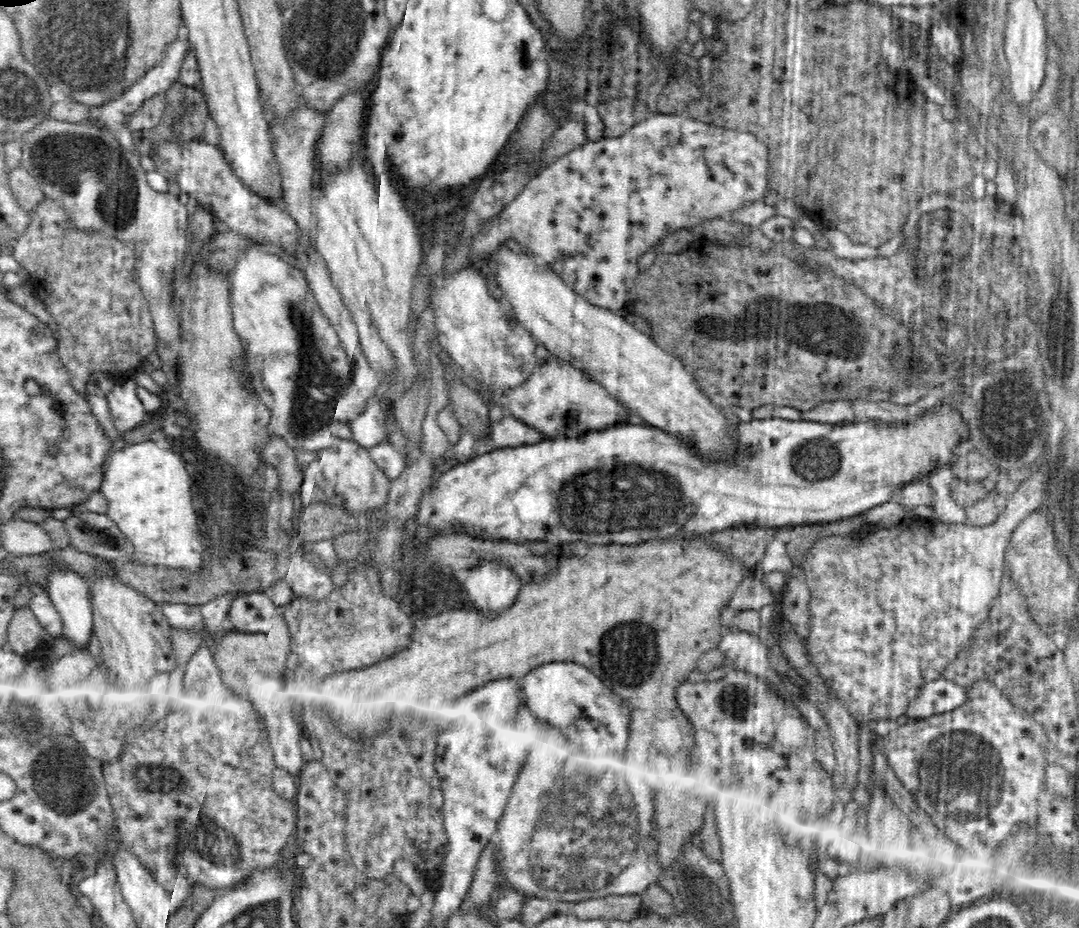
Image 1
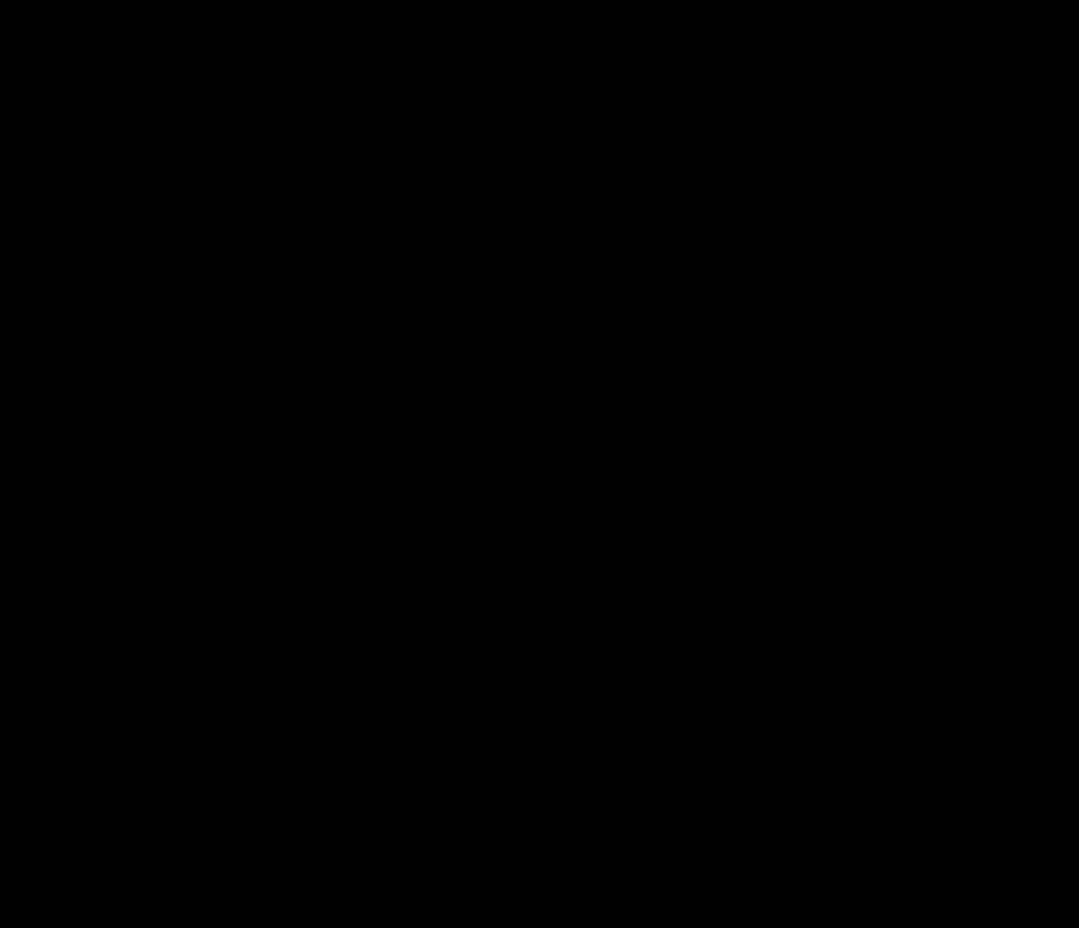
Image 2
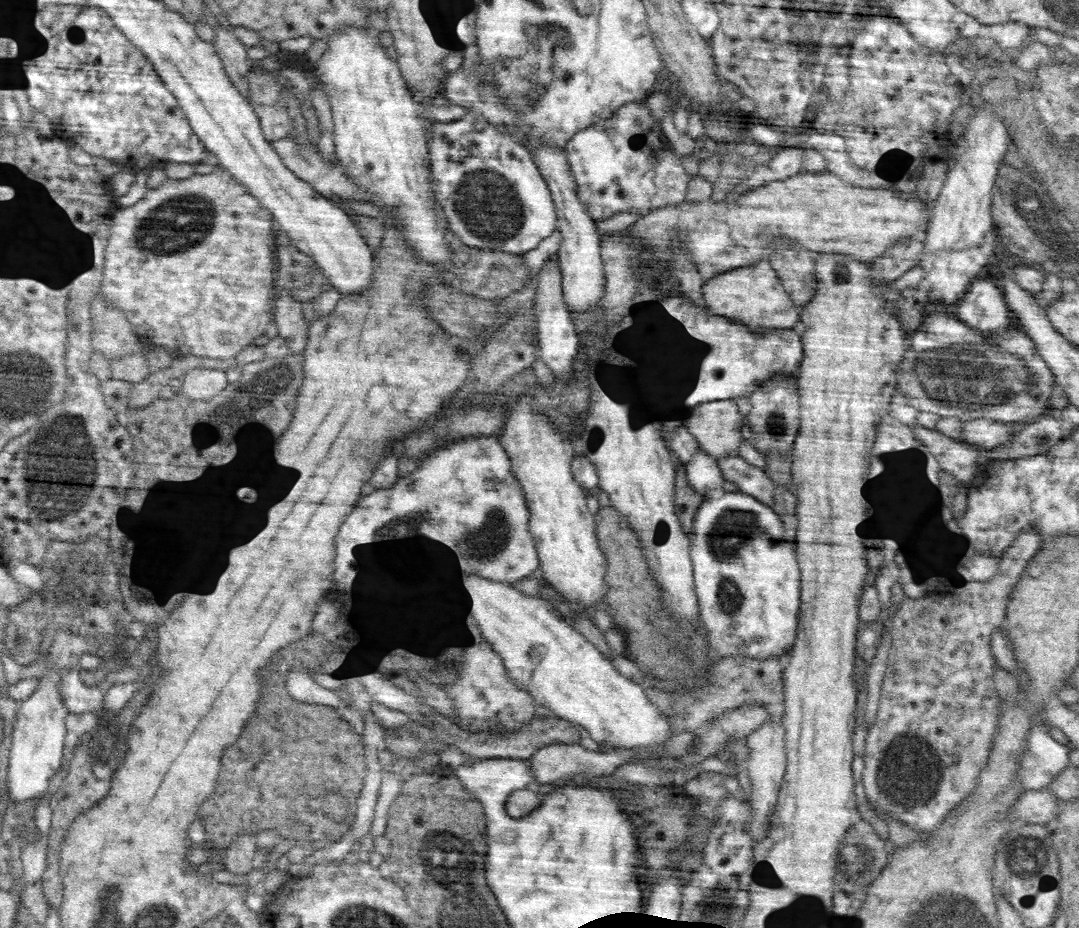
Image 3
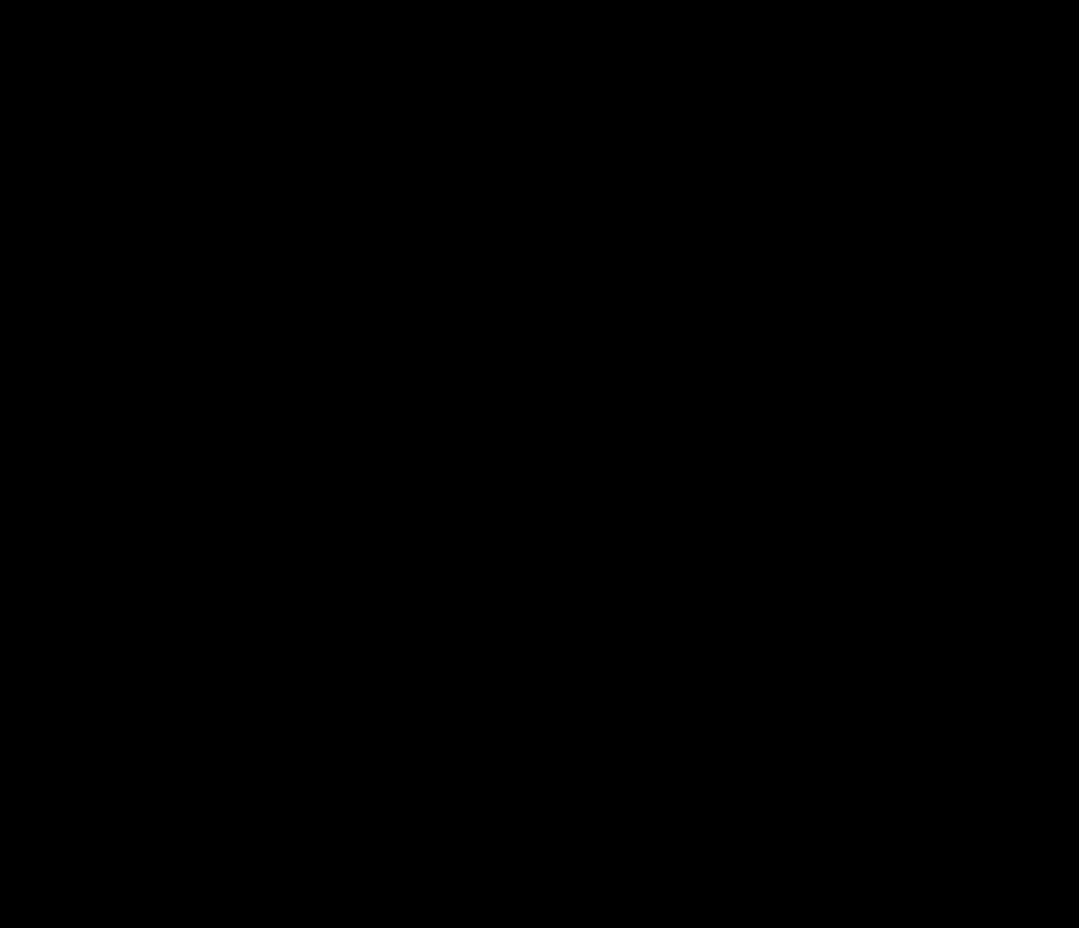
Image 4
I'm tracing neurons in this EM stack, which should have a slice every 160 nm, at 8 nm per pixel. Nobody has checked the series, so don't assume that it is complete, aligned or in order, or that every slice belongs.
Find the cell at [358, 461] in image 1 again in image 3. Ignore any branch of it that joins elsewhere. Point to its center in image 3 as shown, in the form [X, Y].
[718, 426]

